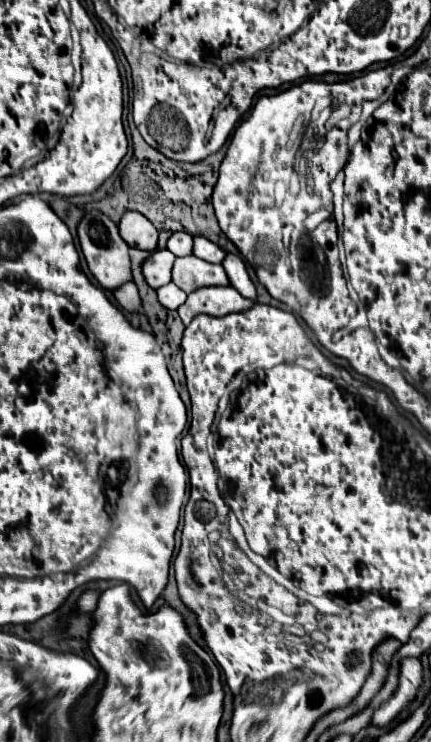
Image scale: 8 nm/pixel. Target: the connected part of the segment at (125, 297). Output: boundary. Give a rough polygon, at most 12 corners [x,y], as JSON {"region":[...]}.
{"region":[[129,280],[113,290],[125,310],[141,310],[137,286]]}

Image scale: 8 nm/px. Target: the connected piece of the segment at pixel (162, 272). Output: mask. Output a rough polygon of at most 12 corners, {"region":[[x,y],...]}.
{"region":[[155,250],[141,264],[151,288],[171,282],[175,254]]}

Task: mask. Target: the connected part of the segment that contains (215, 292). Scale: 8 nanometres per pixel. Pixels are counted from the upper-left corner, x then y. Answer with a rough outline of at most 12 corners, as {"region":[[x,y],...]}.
{"region":[[207,286],[179,306],[195,316],[227,316],[253,306],[233,286]]}

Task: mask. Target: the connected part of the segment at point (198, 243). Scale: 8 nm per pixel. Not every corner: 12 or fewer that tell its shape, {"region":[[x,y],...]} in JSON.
{"region":[[203,236],[193,238],[193,254],[219,264],[225,252]]}

